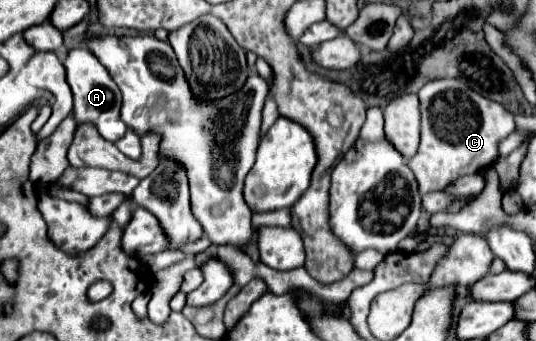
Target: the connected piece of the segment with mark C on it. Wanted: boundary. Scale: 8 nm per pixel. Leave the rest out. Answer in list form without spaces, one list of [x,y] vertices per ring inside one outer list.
[[[441,78],[441,80],[427,82],[419,90],[419,102],[421,102],[421,146],[419,152],[409,160],[409,168],[413,170],[419,182],[421,194],[443,190],[445,184],[451,184],[461,176],[483,172],[487,166],[491,166],[497,160],[499,140],[503,140],[515,130],[515,118],[509,110],[505,110],[501,104],[493,100],[483,98],[479,92],[473,92],[459,78]]]

